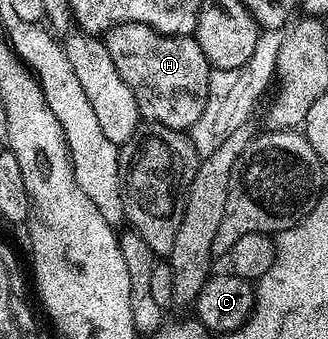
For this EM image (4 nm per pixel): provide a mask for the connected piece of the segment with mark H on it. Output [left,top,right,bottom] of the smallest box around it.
[105,22,213,132]

